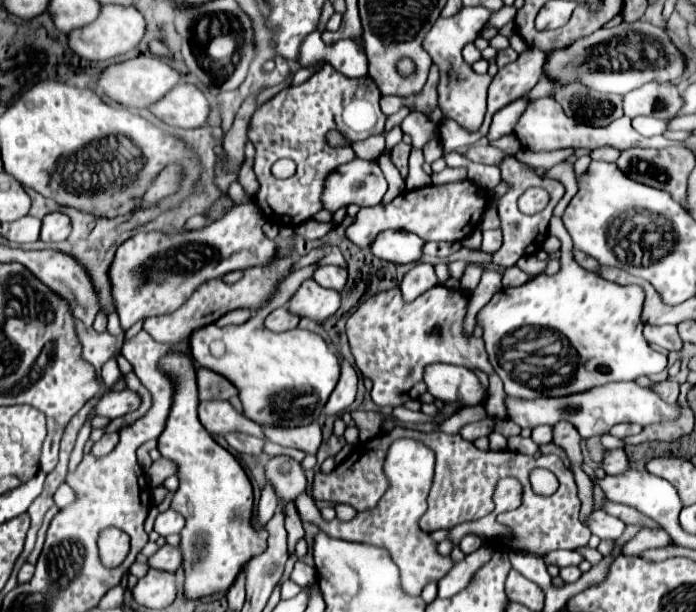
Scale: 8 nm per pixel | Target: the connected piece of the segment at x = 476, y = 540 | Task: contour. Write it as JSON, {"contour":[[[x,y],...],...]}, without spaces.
{"contour":[[[465,535],[465,537],[461,539],[461,543],[459,543],[459,549],[461,549],[465,555],[469,555],[469,553],[477,551],[481,545],[483,545],[483,539],[481,539],[481,537],[477,537],[477,535]]]}

